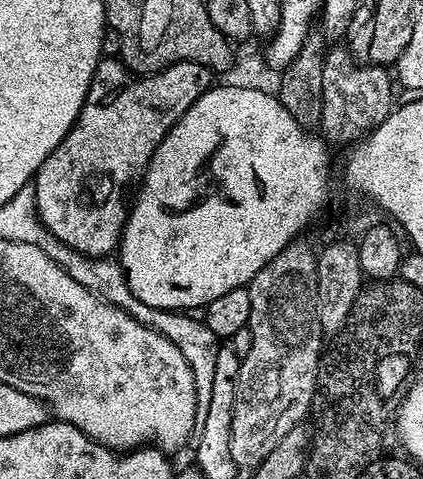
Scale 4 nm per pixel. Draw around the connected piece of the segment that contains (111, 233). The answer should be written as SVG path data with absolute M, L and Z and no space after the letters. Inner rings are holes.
M118 59L100 60L77 122L59 149L45 158L33 177L35 211L43 227L66 248L72 248L80 256L110 257L118 249L123 229L127 225L129 193L147 173L151 156L161 146L167 131L187 113L189 106L193 106L203 92L212 87L211 79L211 69L193 62L170 64L168 68L154 74L136 74L130 72Z

